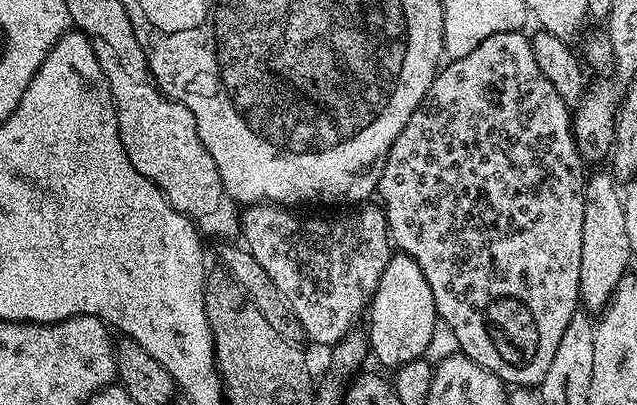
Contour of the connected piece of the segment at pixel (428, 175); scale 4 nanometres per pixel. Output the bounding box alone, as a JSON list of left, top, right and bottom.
[377,30,588,386]

